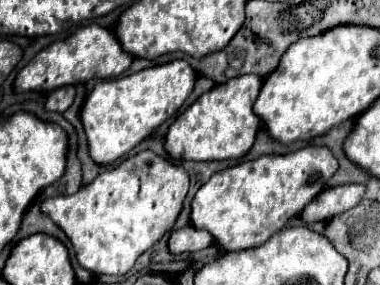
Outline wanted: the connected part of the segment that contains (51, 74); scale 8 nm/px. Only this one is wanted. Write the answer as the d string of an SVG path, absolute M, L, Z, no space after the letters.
M90 23L82 29L78 29L74 35L70 35L64 41L56 41L42 49L20 73L18 73L18 91L52 91L54 87L62 85L76 85L76 83L86 83L94 77L98 79L114 79L120 77L124 71L128 71L132 63L132 55L122 49L118 43L116 35L100 27L96 23Z

